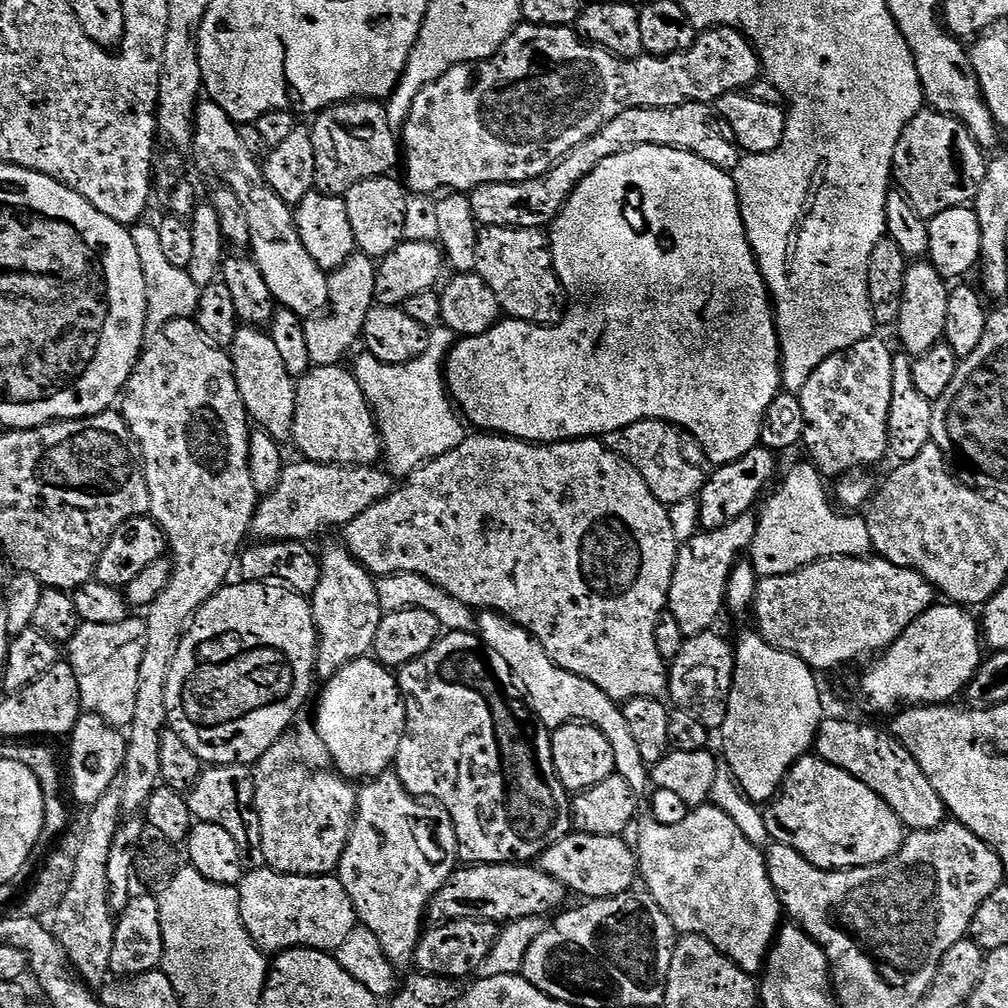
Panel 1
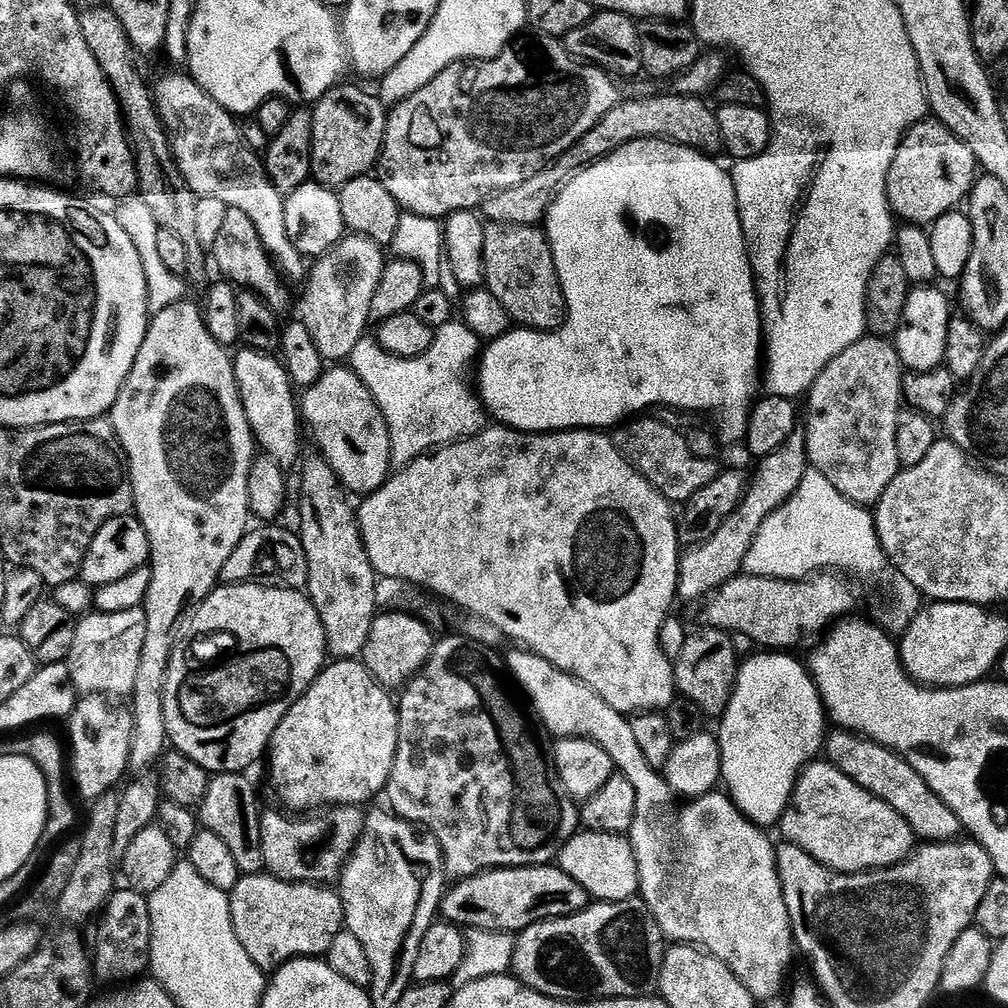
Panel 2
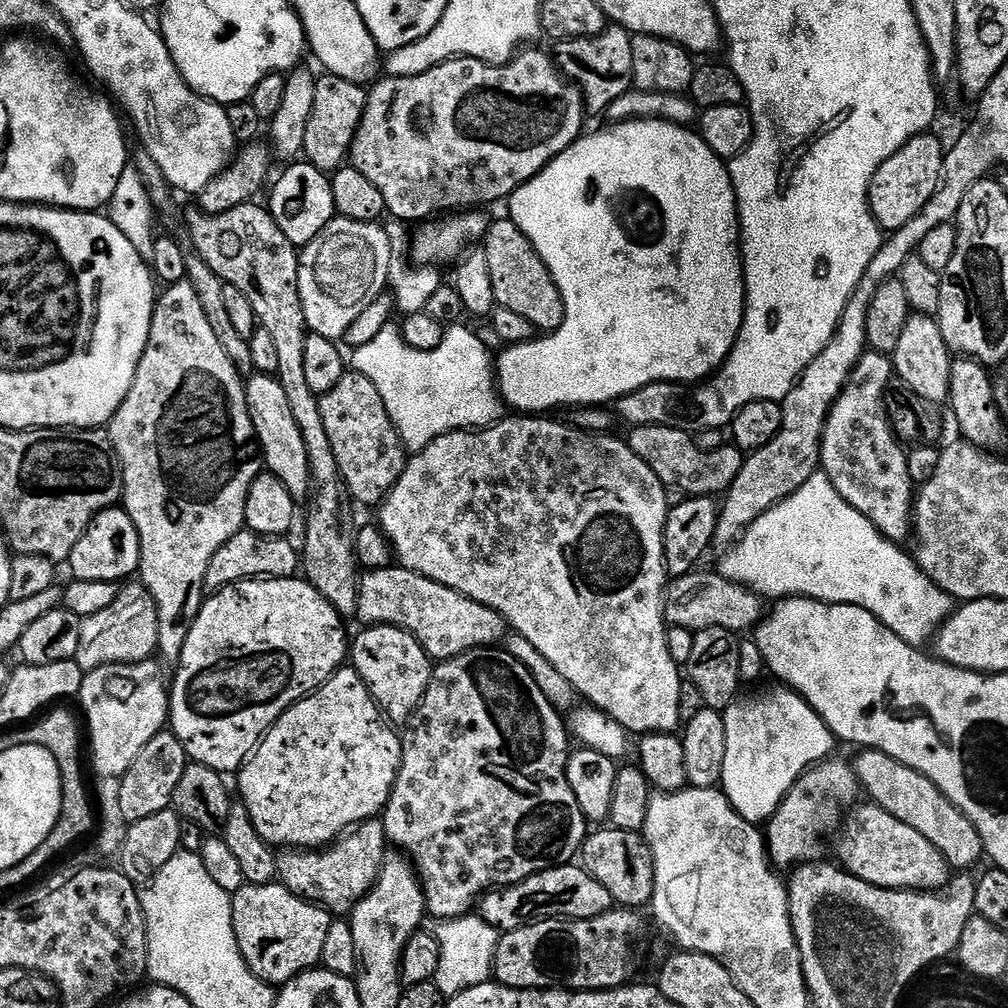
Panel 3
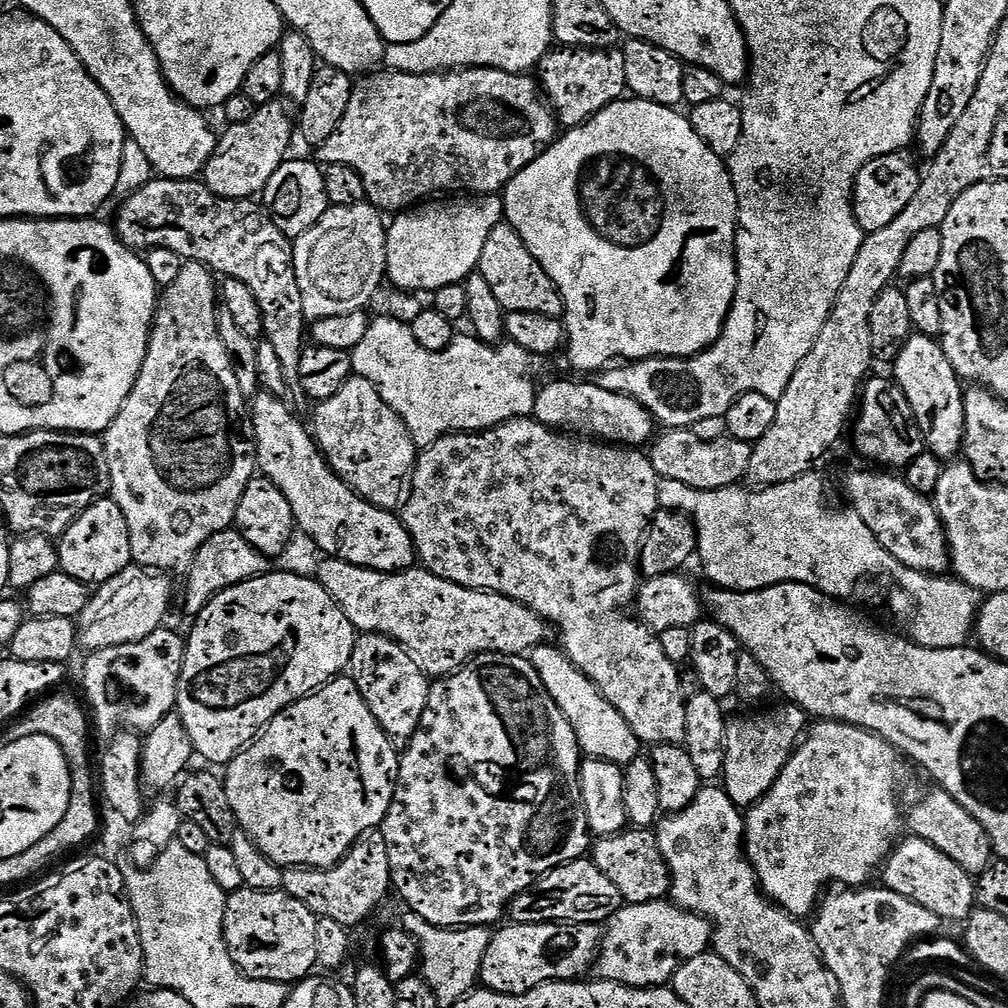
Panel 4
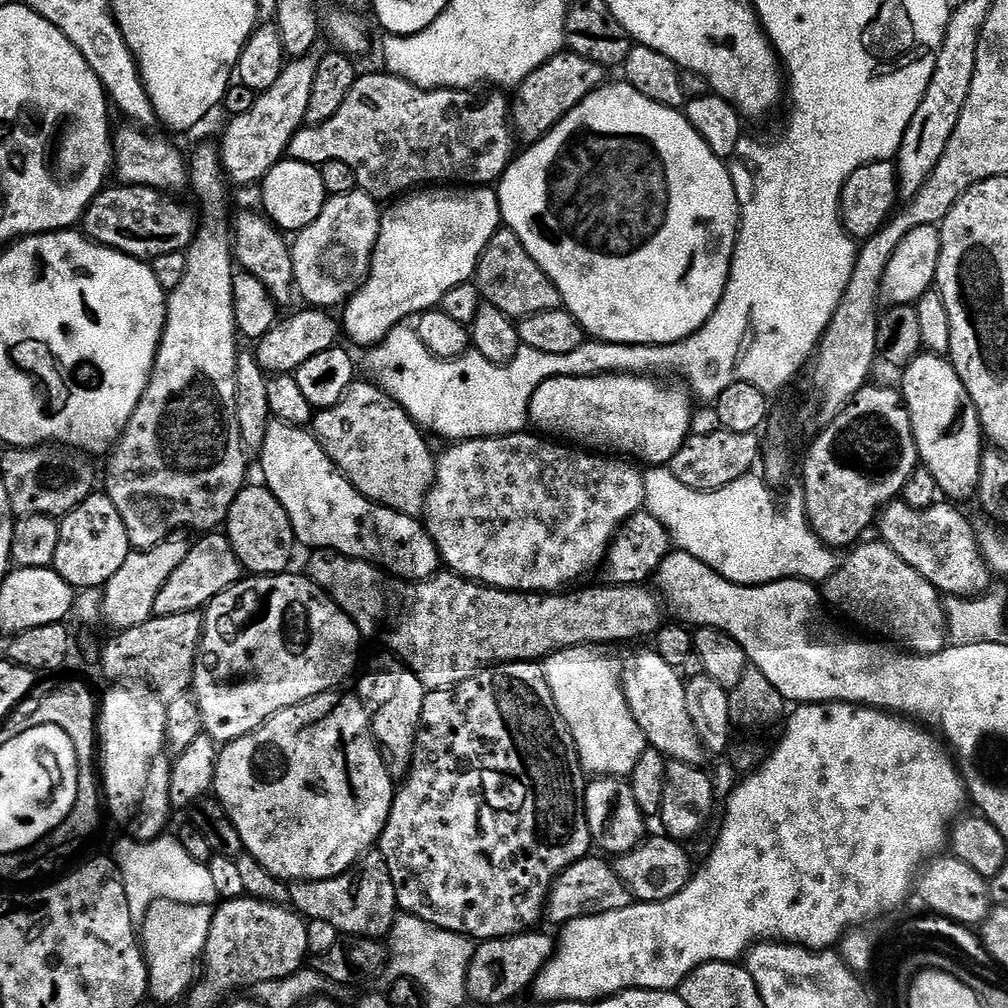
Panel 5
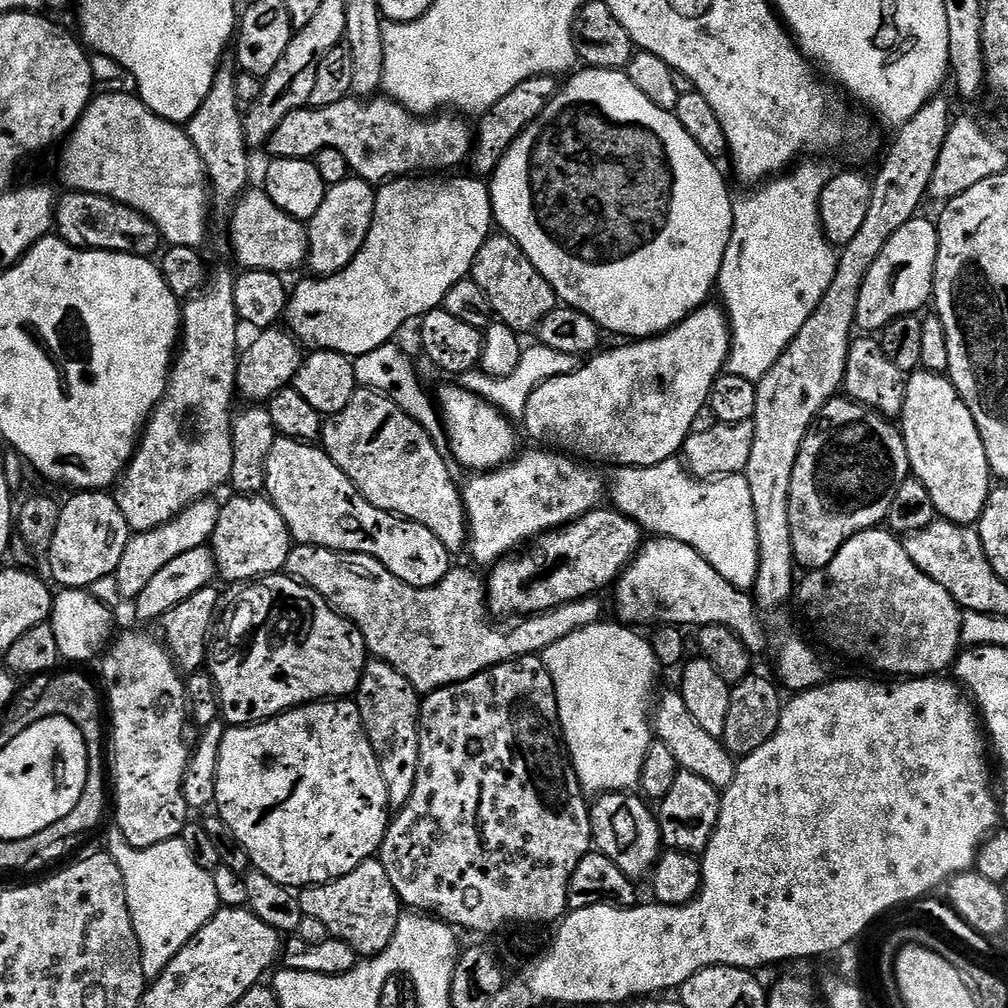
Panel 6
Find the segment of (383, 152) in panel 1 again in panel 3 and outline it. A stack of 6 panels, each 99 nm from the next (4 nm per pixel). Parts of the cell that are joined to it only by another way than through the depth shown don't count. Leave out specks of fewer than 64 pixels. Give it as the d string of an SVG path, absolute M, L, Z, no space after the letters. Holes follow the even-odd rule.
M321 75L314 90L314 110L310 110L310 122L306 122L303 159L325 174L331 174L337 168L345 167L367 101L368 93L361 85L347 81L346 78Z

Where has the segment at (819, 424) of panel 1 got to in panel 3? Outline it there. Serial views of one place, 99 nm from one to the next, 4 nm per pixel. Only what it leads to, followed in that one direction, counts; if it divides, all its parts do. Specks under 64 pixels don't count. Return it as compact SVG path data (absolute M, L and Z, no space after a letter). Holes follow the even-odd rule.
M871 350L862 354L850 374L848 384L838 394L826 418L826 426L820 439L820 468L830 478L834 490L838 490L838 494L846 498L846 502L850 502L854 510L858 510L858 514L870 518L870 522L874 522L876 529L887 540L904 542L914 532L914 481L910 478L908 452L896 435L884 401L893 376L894 360L891 355Z

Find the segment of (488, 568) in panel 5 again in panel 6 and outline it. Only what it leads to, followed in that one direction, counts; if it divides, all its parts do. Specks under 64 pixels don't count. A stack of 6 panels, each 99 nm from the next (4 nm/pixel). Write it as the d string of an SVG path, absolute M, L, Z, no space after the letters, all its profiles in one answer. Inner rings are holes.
M559 451L523 452L499 468L469 475L468 485L463 485L464 510L468 513L466 548L485 566L504 559L517 546L544 532L571 524L579 516L601 507L600 499L605 499L606 480L587 468L592 467L587 463L575 464L571 455Z

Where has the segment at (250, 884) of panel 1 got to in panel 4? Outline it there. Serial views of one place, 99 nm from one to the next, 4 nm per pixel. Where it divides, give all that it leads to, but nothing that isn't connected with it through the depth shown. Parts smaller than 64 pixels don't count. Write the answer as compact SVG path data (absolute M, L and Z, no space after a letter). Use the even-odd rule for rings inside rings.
M240 888L237 892L231 893L224 901L224 941L226 942L226 950L230 954L230 958L238 966L238 970L244 975L250 977L254 982L263 982L269 980L275 984L295 985L297 982L309 979L313 975L312 968L317 967L317 939L316 939L316 922L318 917L306 906L302 906L302 902L298 902L294 898L290 898L290 894L286 894L282 890L279 892L259 892L253 888Z

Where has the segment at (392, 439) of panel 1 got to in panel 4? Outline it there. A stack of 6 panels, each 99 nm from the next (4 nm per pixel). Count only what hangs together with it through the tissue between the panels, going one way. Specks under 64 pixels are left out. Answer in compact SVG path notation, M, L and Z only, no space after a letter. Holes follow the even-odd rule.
M381 314L369 323L366 334L358 346L351 350L352 371L357 376L366 378L382 394L386 406L394 410L406 422L417 449L429 448L438 442L441 436L454 436L469 432L485 432L488 428L497 428L511 420L522 420L532 416L536 405L536 364L537 357L531 356L522 346L511 342L499 346L484 344L475 335L457 335L450 346L441 352L422 350L414 339L411 327L396 321L394 317Z

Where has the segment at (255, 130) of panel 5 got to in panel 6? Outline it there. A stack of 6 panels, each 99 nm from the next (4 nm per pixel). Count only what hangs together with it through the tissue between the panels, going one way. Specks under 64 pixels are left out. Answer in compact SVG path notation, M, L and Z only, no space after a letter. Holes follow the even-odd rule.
M346 6L342 8L322 8L316 11L314 18L306 22L293 35L290 46L286 46L286 54L282 54L282 62L274 66L269 76L263 77L263 88L260 97L252 104L244 116L244 137L249 145L267 145L268 139L274 134L278 122L286 114L299 108L309 107L314 94L314 78L318 78L318 62L330 50L341 47L345 39Z

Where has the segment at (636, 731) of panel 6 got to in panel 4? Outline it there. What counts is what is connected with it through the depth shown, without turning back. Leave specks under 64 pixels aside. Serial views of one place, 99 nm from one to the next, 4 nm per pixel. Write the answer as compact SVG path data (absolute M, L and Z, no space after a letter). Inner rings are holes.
M548 642L539 644L532 649L530 659L538 670L538 678L542 678L542 686L546 686L550 698L554 698L558 710L562 710L570 722L580 743L581 753L594 760L608 760L611 764L629 764L642 752L641 742L634 730L630 730L626 718L618 714L616 707L606 702L594 682L590 682L590 678L586 678L586 674L582 674L582 670L578 670L559 647L551 648L550 645Z

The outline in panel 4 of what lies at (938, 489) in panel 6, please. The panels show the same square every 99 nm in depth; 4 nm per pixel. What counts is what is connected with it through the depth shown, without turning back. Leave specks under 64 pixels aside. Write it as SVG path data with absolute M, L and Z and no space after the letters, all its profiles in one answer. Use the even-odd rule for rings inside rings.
M913 334L902 346L894 371L896 383L906 394L910 410L914 410L927 451L941 462L951 461L964 443L964 388L954 366L950 366L950 358L946 358L943 343L931 336Z

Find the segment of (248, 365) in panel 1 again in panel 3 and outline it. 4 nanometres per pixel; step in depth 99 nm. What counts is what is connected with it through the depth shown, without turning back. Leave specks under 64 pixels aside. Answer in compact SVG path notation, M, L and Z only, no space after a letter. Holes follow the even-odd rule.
M253 374L247 377L246 391L248 393L248 413L252 416L252 431L258 441L267 471L275 474L282 482L282 486L290 490L293 500L307 501L312 490L310 462L306 454L306 442L302 442L302 430L298 430L298 422L294 422L294 413L290 411L286 390L282 390L276 376Z

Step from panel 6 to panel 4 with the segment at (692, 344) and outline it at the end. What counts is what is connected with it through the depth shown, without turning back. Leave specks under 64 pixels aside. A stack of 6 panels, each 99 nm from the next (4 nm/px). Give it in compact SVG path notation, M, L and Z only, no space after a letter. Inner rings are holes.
M556 380L545 388L543 385L537 391L532 416L539 424L553 430L583 434L585 437L617 446L644 446L654 436L652 416L641 404L634 402L634 398L626 394L603 392L594 382L575 384L572 380Z

